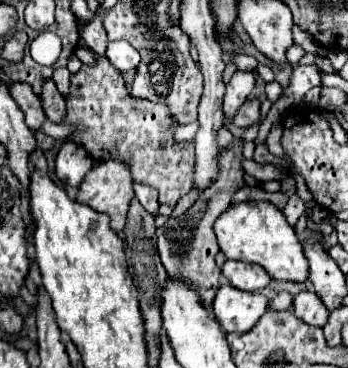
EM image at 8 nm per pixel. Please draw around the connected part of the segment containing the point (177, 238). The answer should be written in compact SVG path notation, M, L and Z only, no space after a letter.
M236 138L230 150L220 152L220 172L218 180L202 192L200 200L186 210L186 214L178 218L168 218L168 222L156 230L158 238L158 252L160 260L170 276L178 276L180 280L192 284L192 288L200 294L202 304L212 310L212 300L216 296L216 290L220 288L220 268L214 262L216 252L220 250L214 236L214 222L216 218L230 206L232 194L244 186L244 168L242 168L242 140Z

